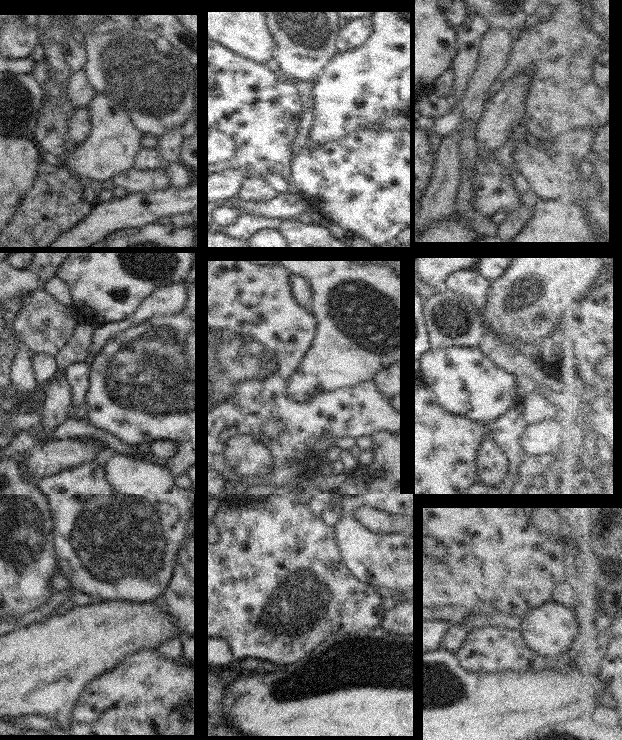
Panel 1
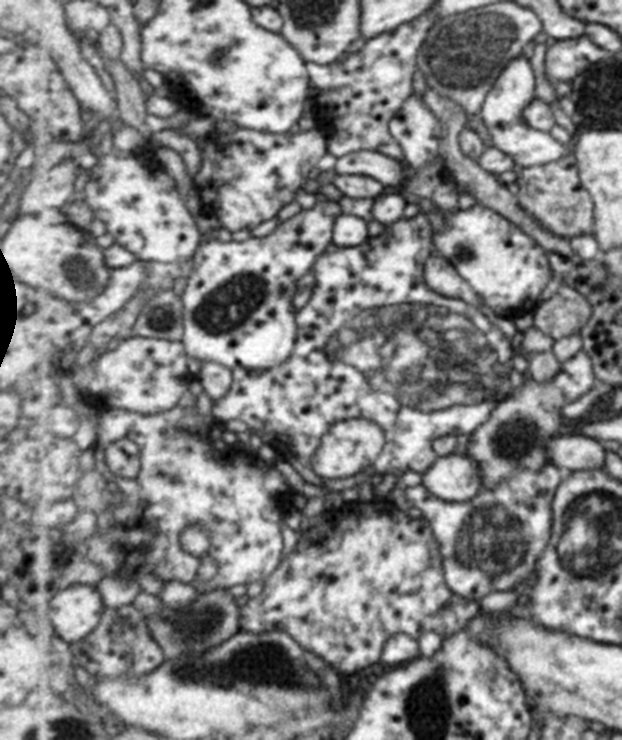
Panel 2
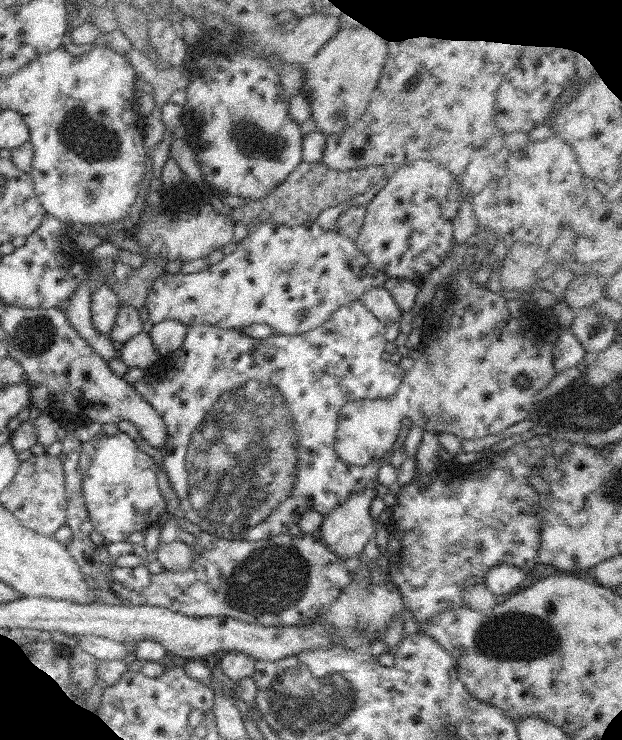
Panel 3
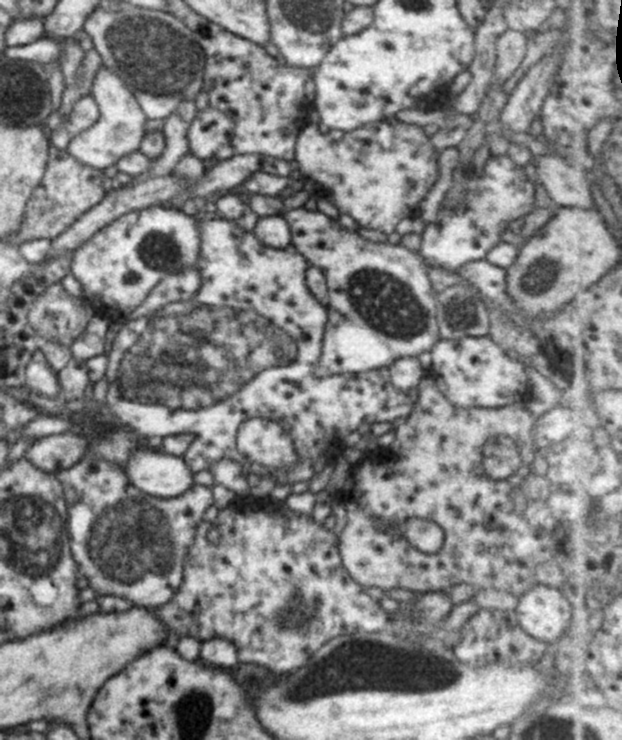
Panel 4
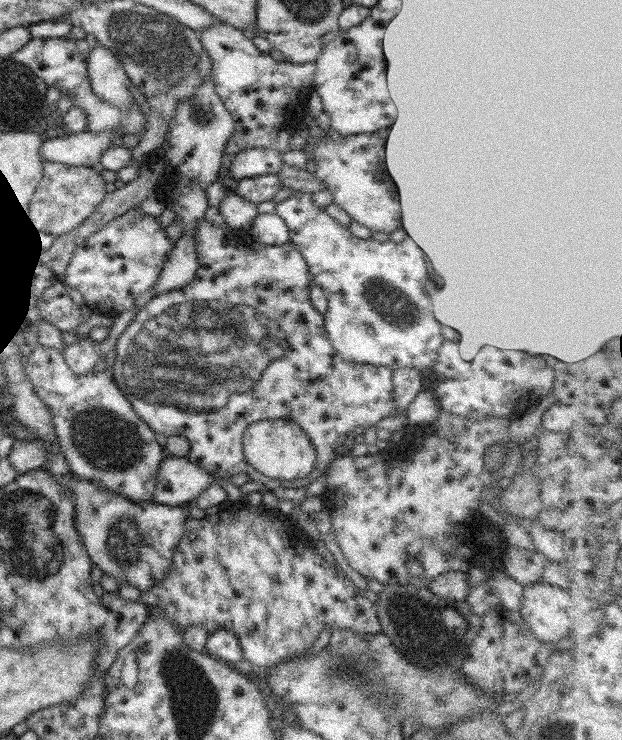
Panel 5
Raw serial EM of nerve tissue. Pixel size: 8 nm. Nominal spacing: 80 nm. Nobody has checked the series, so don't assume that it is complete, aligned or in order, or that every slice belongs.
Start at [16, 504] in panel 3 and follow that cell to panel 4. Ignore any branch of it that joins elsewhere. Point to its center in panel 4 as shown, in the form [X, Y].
[68, 189]

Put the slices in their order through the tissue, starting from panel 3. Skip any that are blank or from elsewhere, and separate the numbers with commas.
3, 5, 2, 4, 1

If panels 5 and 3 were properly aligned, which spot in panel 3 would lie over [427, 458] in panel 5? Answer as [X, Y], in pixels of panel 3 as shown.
[445, 314]

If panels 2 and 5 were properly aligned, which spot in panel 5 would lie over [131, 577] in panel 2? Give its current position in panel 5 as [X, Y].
[490, 577]

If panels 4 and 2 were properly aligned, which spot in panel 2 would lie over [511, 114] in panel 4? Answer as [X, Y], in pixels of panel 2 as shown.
[110, 114]

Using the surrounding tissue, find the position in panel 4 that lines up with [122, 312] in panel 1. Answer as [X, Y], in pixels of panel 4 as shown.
[135, 306]

